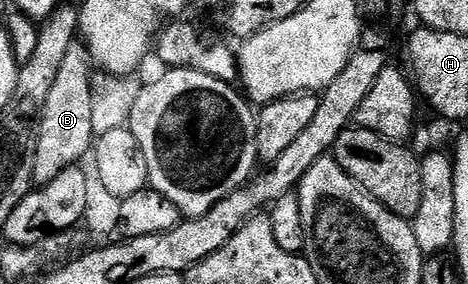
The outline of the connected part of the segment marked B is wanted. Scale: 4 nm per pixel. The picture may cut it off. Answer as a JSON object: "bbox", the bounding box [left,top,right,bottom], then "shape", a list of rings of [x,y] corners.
{"bbox":[32,43,97,187],"shape":[[[77,43],[66,51],[66,60],[63,61],[58,76],[54,78],[54,84],[50,87],[50,96],[46,99],[46,107],[42,107],[40,126],[36,132],[36,150],[34,151],[34,171],[32,172],[33,186],[39,187],[51,183],[62,171],[71,169],[81,164],[84,156],[89,156],[94,145],[94,138],[97,136],[92,122],[92,99],[94,82],[92,83],[94,66],[92,57],[83,44]]]}

